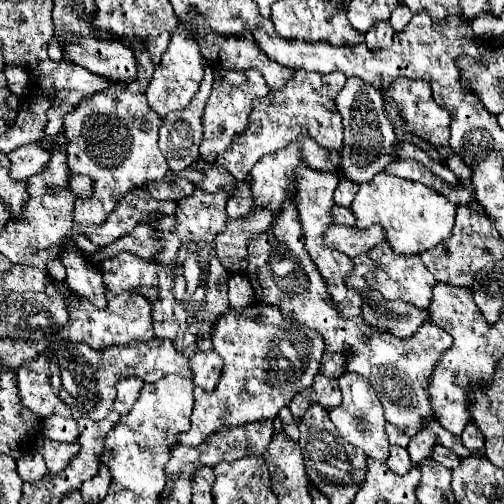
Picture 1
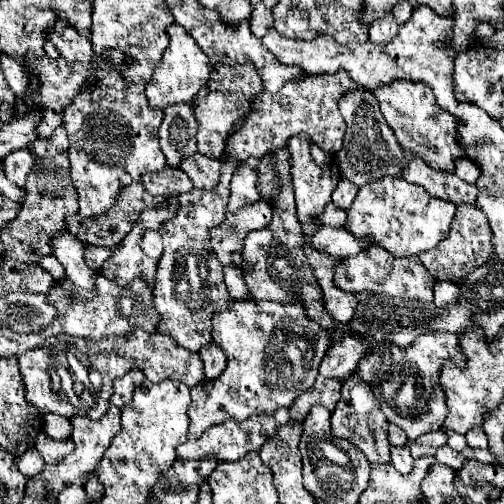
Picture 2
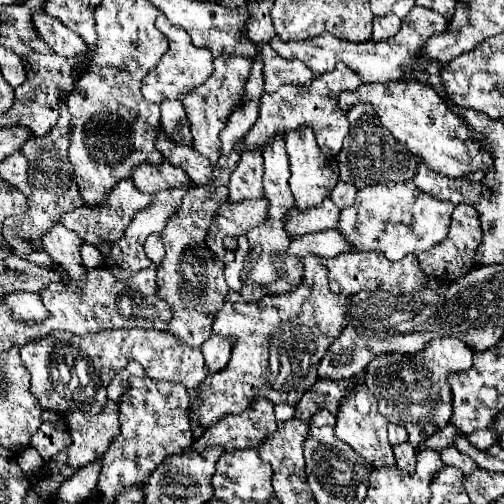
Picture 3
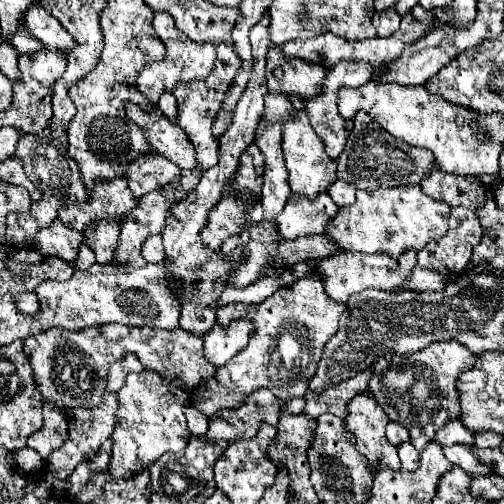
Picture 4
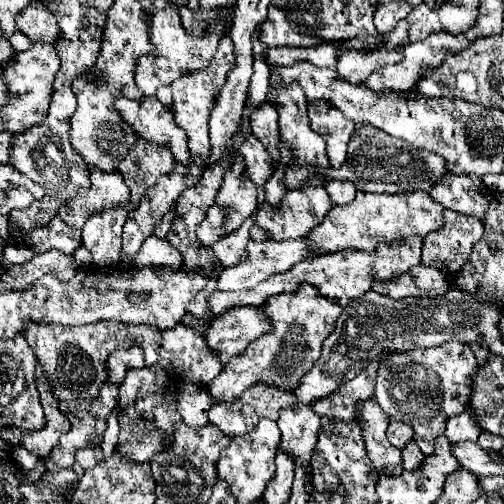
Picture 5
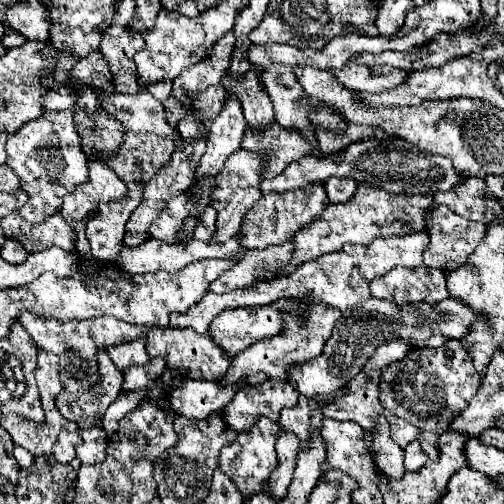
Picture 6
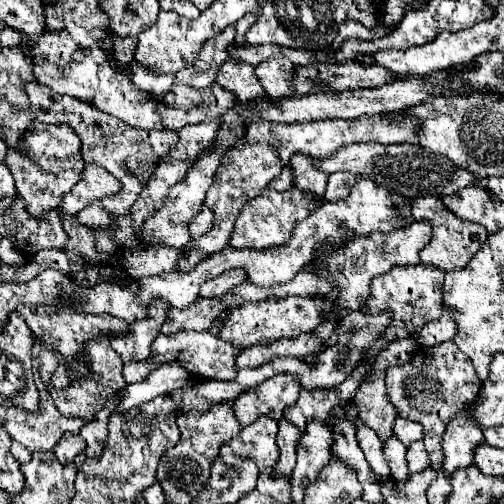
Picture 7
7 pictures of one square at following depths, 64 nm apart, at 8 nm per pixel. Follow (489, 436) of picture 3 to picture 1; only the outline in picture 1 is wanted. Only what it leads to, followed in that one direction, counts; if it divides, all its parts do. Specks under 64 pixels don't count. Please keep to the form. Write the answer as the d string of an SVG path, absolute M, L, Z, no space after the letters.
M468 424L468 428L464 428L460 438L462 438L462 444L472 452L482 450L482 446L484 446L484 436L480 434L480 430L474 424Z

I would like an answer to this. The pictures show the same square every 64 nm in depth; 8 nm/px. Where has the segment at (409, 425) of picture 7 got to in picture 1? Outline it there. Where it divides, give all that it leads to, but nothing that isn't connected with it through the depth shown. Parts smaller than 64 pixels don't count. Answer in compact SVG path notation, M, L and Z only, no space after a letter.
M386 424L386 434L388 434L388 440L390 440L390 444L396 444L396 446L408 446L408 442L410 442L410 438L404 434L404 432L400 432L396 426L392 426L392 424Z

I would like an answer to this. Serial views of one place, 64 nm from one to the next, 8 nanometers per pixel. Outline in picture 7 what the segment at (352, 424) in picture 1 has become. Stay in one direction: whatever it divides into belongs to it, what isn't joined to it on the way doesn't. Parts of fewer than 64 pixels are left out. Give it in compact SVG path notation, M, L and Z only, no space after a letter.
M390 436L384 444L384 458L392 470L392 478L394 480L406 480L408 476L408 466L406 466L406 446L402 442L398 442L394 436Z

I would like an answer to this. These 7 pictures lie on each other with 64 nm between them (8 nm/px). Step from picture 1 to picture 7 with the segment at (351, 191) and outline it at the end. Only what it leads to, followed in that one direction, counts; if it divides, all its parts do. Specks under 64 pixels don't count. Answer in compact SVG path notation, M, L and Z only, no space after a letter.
M350 172L330 174L326 192L324 192L324 200L330 200L330 202L344 200L344 196L348 196L348 192L352 190L352 184L356 184L356 176Z

